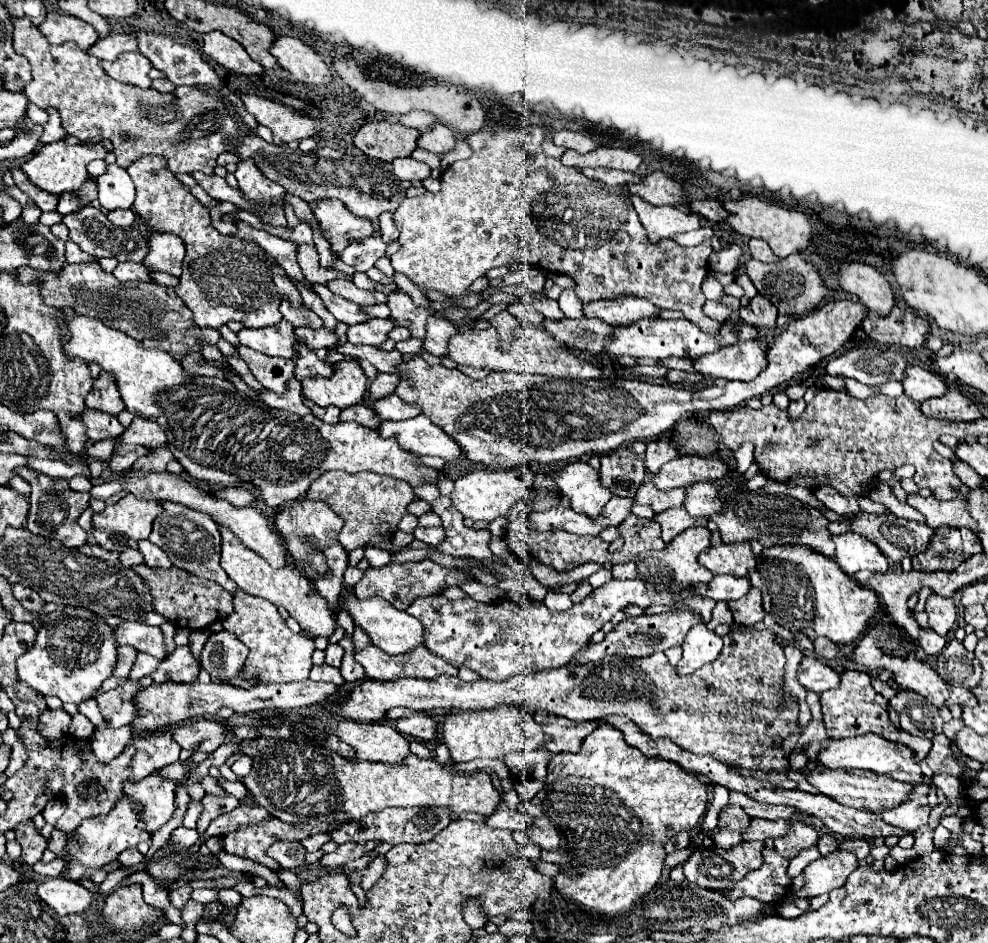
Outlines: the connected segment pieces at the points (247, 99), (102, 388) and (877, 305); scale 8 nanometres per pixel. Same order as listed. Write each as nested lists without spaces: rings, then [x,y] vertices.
[[[252,94],[240,96],[246,110],[258,120],[258,124],[264,124],[274,134],[274,144],[282,146],[292,140],[302,140],[308,136],[316,136],[324,128],[322,118],[312,118],[308,114],[300,116],[296,110],[278,104],[274,100],[266,100]]]
[[[100,372],[90,394],[86,396],[86,406],[112,416],[118,416],[124,410],[124,402],[120,402],[120,394],[116,392],[116,384],[112,384],[112,376]]]
[[[858,262],[844,264],[840,268],[840,286],[846,292],[858,296],[858,300],[878,316],[888,316],[896,306],[888,280],[872,266]]]

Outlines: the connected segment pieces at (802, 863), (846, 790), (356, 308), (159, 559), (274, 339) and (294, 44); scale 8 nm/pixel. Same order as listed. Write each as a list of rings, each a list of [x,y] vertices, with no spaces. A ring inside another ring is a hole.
[[[810,848],[810,850],[800,852],[796,858],[792,858],[792,860],[790,860],[788,876],[790,876],[790,878],[796,878],[796,876],[798,876],[798,874],[802,874],[802,870],[804,870],[812,860],[816,860],[818,856],[820,856],[818,848]]]
[[[816,766],[812,770],[812,774],[808,776],[808,782],[812,782],[822,794],[832,796],[840,804],[846,804],[846,806],[852,806],[858,810],[868,810],[874,814],[882,814],[886,810],[900,806],[914,792],[914,784],[896,782],[888,776],[880,776],[880,774],[872,774],[872,772],[836,772],[836,770],[820,768],[820,766]]]
[[[314,284],[314,292],[322,298],[324,306],[344,324],[360,324],[360,322],[366,322],[366,320],[372,320],[370,314],[366,314],[360,304],[354,304],[342,296],[336,296],[332,294],[326,286],[322,284]]]
[[[140,540],[138,550],[142,552],[142,556],[146,560],[146,566],[150,566],[150,568],[170,568],[172,566],[168,556],[160,548],[156,548],[150,540]]]
[[[282,320],[280,324],[272,328],[260,328],[260,330],[250,330],[242,328],[238,332],[238,340],[242,346],[254,348],[262,354],[268,356],[278,356],[278,358],[292,358],[292,342],[294,342],[294,326]]]
[[[278,36],[270,52],[278,58],[278,64],[298,82],[310,86],[328,86],[332,82],[330,66],[312,46],[304,44],[300,38]]]

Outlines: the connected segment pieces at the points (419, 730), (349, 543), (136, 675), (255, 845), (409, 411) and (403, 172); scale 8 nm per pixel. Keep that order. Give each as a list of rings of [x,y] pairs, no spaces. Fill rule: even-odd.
[[[410,716],[402,718],[396,722],[396,730],[408,738],[418,738],[418,740],[430,740],[436,732],[436,722],[428,716]]]
[[[324,472],[306,490],[306,500],[322,500],[332,508],[342,520],[340,544],[350,552],[364,546],[376,546],[380,540],[390,540],[396,532],[400,518],[406,514],[406,506],[416,498],[412,486],[404,480],[378,476],[378,474],[350,474],[350,472]]]
[[[140,652],[138,658],[136,658],[136,662],[134,662],[134,666],[132,666],[130,678],[132,678],[132,680],[140,680],[140,678],[144,678],[144,676],[150,676],[150,674],[156,670],[158,664],[160,664],[160,660],[156,660],[154,656]]]
[[[268,818],[268,824],[252,824],[244,830],[236,830],[224,836],[224,850],[228,854],[244,856],[254,862],[260,862],[268,868],[274,868],[274,860],[266,856],[268,846],[274,840],[301,841],[302,838],[314,834],[314,832],[330,832],[334,830],[336,824],[324,824],[320,820],[310,820],[298,828],[293,825],[282,822],[278,818]]]
[[[396,394],[374,402],[374,408],[376,408],[376,412],[378,412],[378,416],[382,420],[406,420],[406,418],[414,418],[414,416],[420,416],[422,414],[420,406],[406,404]]]
[[[396,158],[392,162],[394,166],[394,174],[400,178],[400,180],[426,180],[430,176],[430,168],[422,162],[416,162],[414,158]]]

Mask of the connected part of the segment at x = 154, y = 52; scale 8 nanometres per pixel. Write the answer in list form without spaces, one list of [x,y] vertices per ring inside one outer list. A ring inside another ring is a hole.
[[[136,32],[138,50],[152,62],[154,68],[166,72],[166,78],[176,86],[210,86],[220,88],[220,80],[212,66],[192,48],[174,42],[168,36]]]

